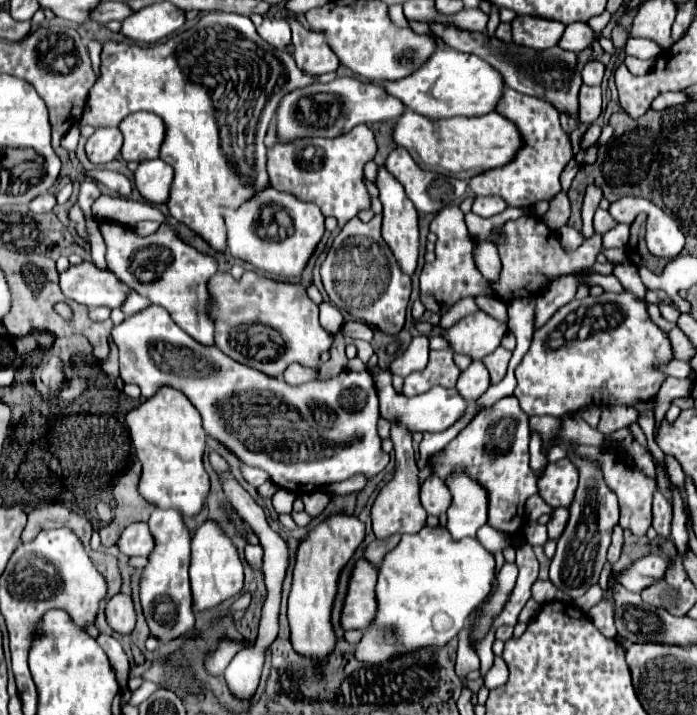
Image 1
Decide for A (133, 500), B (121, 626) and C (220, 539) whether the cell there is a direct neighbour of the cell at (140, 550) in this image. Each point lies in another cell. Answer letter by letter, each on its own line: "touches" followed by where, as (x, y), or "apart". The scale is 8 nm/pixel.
A: touches (135, 522)
B: apart
C: apart

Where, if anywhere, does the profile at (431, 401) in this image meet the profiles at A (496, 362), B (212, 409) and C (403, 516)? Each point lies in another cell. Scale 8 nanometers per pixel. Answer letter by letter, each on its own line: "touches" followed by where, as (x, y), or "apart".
A: apart
B: touches (378, 399)
C: touches (403, 425)

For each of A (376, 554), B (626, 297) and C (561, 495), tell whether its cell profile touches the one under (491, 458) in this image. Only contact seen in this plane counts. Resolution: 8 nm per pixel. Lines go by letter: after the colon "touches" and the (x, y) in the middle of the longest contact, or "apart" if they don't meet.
A: apart
B: touches (520, 406)
C: touches (538, 486)

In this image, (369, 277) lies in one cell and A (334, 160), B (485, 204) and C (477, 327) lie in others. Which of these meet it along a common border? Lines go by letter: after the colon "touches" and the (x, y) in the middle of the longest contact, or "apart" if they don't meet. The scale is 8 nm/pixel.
A: touches (349, 221)
B: apart
C: apart

